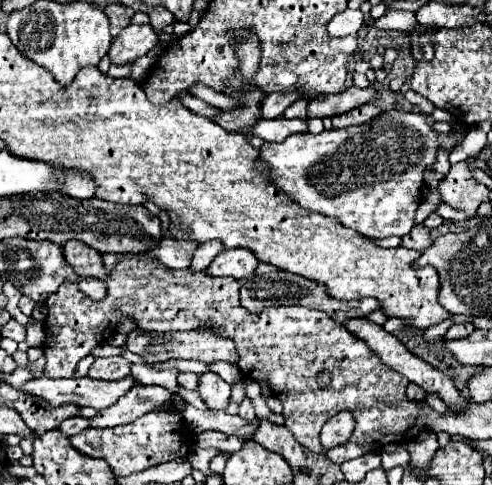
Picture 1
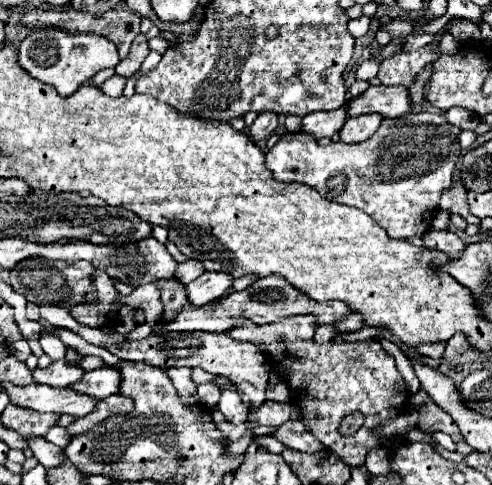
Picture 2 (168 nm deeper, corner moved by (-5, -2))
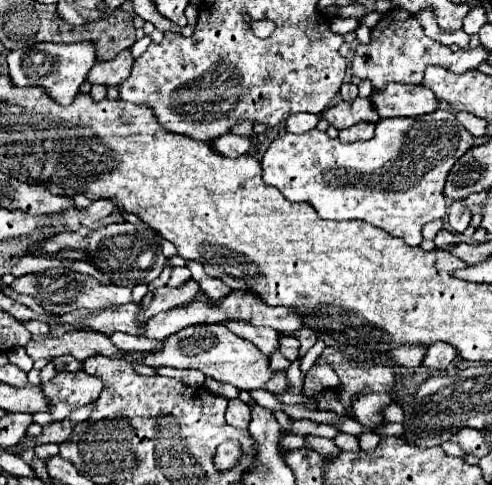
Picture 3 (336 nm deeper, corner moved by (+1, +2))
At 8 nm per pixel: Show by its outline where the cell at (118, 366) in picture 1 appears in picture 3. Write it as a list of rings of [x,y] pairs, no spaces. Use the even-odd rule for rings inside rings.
[[[60,372],[50,382],[42,384],[42,392],[50,404],[52,422],[64,420],[72,410],[98,400],[102,380],[86,376],[86,372]]]

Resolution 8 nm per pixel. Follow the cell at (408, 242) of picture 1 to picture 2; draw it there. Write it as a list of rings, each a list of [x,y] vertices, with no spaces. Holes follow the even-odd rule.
[[[434,228],[424,232],[422,242],[424,242],[424,246],[428,246],[432,250],[440,250],[440,252],[448,254],[450,258],[456,258],[466,246],[456,232],[452,232],[452,230],[434,230]]]

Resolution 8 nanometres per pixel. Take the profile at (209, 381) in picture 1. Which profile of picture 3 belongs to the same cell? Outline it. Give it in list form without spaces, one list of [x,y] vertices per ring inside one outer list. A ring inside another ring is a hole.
[[[230,400],[230,408],[226,410],[226,422],[234,428],[248,430],[250,424],[250,408],[242,400]]]

